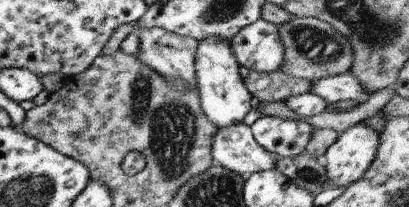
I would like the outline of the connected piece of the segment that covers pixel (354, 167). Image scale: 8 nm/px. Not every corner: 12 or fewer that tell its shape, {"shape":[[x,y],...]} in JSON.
{"shape":[[360,121],[322,156],[326,185],[346,188],[375,157],[379,136]]}

